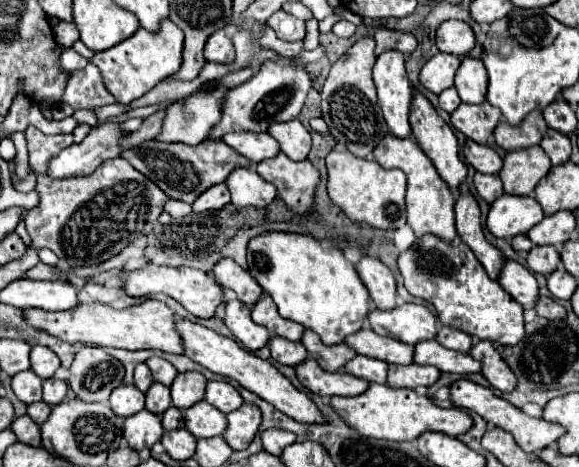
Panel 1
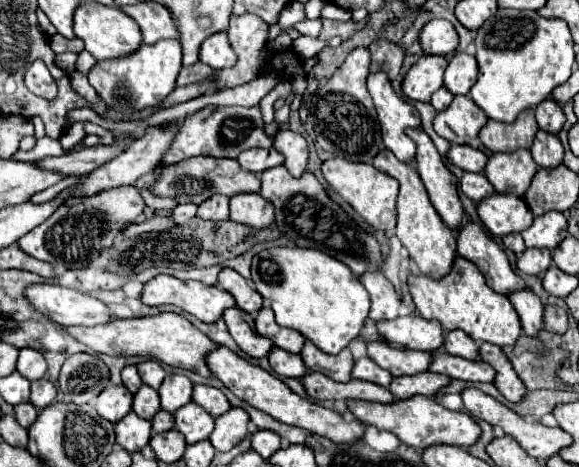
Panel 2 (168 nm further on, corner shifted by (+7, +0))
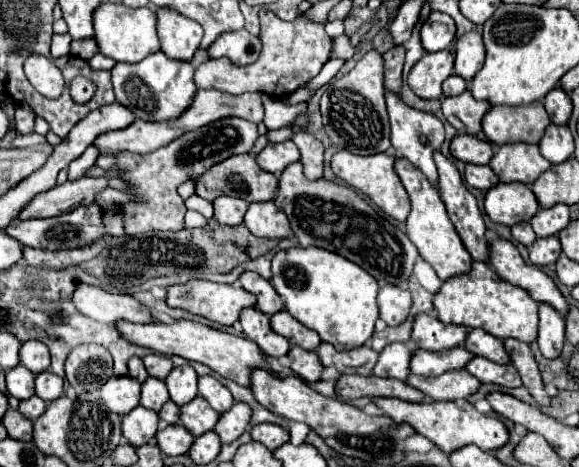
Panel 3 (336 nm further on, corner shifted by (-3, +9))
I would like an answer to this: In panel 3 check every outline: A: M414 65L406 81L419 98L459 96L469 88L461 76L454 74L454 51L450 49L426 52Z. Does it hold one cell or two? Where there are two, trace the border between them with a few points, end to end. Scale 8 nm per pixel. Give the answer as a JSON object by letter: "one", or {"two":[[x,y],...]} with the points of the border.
{"A":{"two":[[453,72],[441,84],[444,96]]}}

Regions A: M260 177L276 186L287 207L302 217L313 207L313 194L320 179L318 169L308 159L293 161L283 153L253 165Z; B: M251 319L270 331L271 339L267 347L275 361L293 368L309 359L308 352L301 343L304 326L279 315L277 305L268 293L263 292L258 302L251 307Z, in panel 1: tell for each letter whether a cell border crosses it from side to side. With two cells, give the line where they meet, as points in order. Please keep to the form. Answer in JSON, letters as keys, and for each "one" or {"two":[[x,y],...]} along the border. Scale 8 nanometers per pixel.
{"A":"one","B":{"two":[[271,336],[277,334],[290,340],[300,341]]}}

